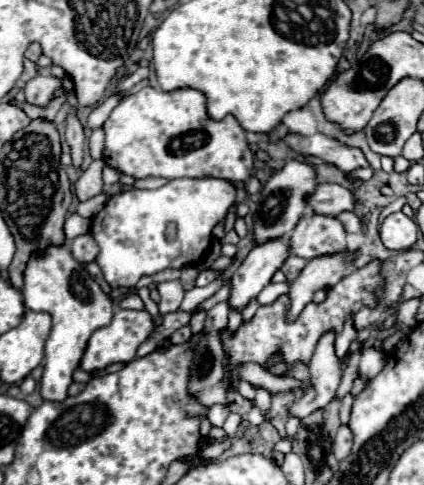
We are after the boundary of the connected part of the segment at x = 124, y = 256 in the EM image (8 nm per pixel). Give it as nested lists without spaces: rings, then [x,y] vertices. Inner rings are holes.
[[[219,177],[173,179],[153,191],[131,189],[113,195],[91,219],[91,235],[99,245],[99,257],[95,257],[95,263],[101,267],[103,279],[113,289],[129,289],[145,275],[199,263],[209,251],[213,227],[227,215],[235,197],[237,187]],[[169,223],[177,225],[173,241],[169,241],[165,233]]]

